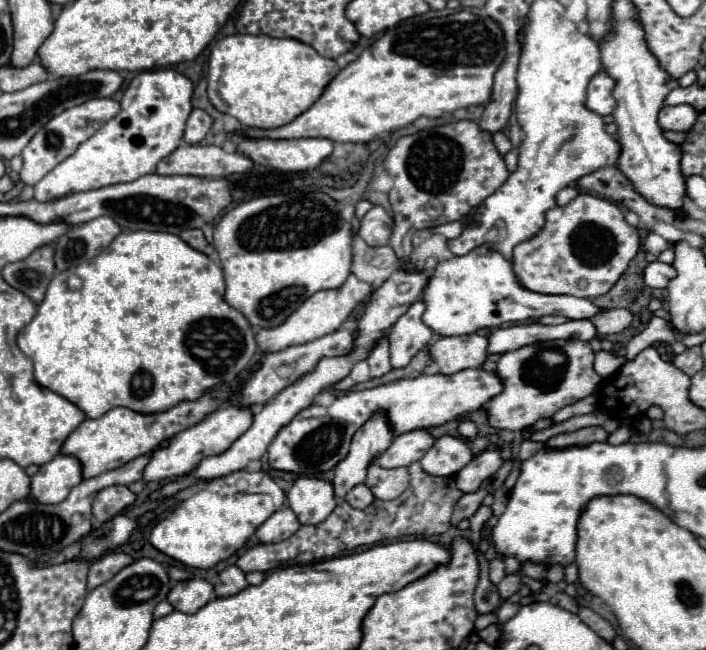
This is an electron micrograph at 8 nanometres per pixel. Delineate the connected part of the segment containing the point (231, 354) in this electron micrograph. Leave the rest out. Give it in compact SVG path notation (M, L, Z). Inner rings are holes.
M121 231L113 239L111 247L107 247L107 251L97 255L97 259L93 263L81 263L81 265L77 265L69 271L57 273L53 277L51 285L47 287L45 299L37 309L37 315L33 317L33 321L27 327L23 327L23 331L17 337L17 343L19 343L19 349L27 357L31 357L35 363L35 381L39 385L59 393L61 397L69 399L71 403L75 403L91 419L101 417L103 413L107 413L113 407L129 407L133 411L159 413L159 411L171 409L173 405L177 405L181 401L199 399L207 389L211 389L219 381L231 383L243 369L247 369L251 365L253 355L259 351L259 347L255 343L253 327L247 323L243 313L239 313L237 309L227 305L227 301L223 299L223 293L225 293L225 281L223 281L221 265L217 261L213 261L211 257L203 255L201 251L195 251L193 247L189 247L179 235L163 233L163 231ZM69 275L77 275L83 281L81 289L73 291L67 287Z

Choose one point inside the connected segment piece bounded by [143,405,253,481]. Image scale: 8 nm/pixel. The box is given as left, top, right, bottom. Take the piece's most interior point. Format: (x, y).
(214, 434)

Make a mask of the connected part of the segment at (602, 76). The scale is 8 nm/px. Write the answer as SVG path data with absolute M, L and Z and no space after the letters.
M597 73L587 89L587 107L599 115L611 115L615 111L615 97L613 97L615 81L605 73Z

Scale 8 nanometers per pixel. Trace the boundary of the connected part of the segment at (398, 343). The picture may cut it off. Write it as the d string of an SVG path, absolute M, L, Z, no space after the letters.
M417 301L409 307L409 311L397 319L397 323L389 331L389 349L391 349L391 367L405 367L415 353L425 349L435 333L421 321L425 311L425 303Z

